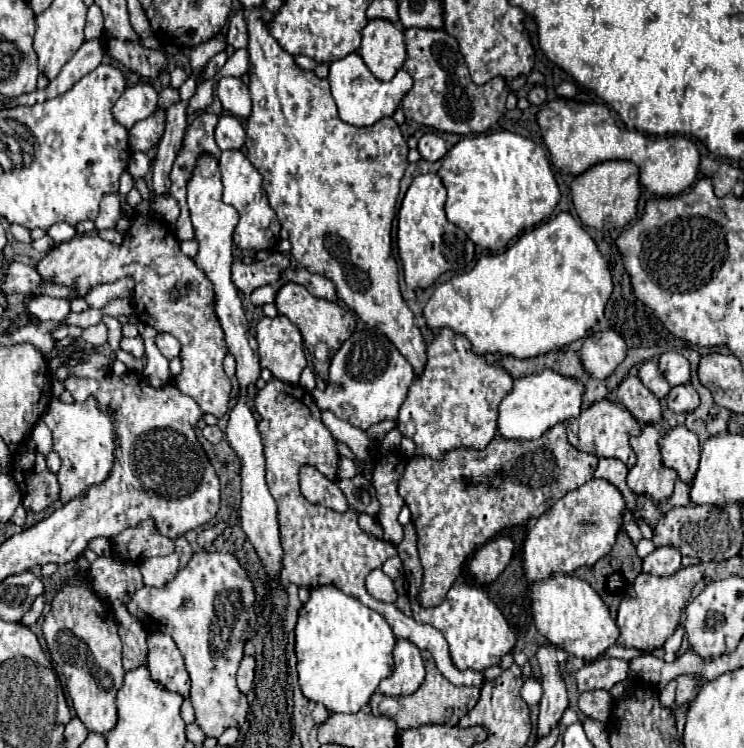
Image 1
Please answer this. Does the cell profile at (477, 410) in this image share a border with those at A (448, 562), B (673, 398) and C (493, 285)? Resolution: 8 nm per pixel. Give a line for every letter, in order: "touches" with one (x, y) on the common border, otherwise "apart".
A: touches (453, 449)
B: apart
C: touches (464, 337)

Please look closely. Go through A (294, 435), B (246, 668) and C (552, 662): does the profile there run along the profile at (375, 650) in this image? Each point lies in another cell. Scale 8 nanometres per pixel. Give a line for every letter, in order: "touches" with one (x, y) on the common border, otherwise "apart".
A: touches (361, 602)
B: apart
C: apart

